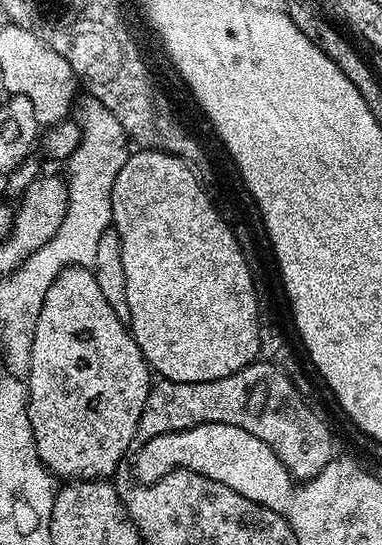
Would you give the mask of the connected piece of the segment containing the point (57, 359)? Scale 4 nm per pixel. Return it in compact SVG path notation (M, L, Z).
M65 268L60 275L48 286L48 294L44 294L44 304L40 306L40 316L34 323L34 337L30 343L30 366L28 369L28 387L30 389L30 421L34 431L34 441L38 457L50 469L55 477L72 480L100 480L110 478L118 468L122 455L131 451L130 443L138 436L138 423L142 412L146 409L146 399L152 387L152 369L142 357L140 346L134 340L129 327L120 318L116 318L116 310L108 306L108 298L104 298L99 284L96 282L90 268Z

